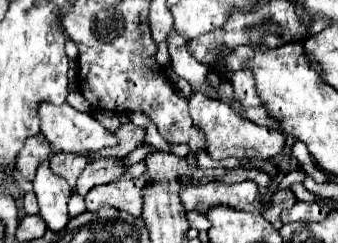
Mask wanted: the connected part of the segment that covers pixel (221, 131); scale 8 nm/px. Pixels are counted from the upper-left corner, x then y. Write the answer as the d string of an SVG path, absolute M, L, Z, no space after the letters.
M194 93L190 97L190 115L194 119L194 123L206 133L206 141L208 141L208 155L212 159L228 159L228 157L262 157L262 159L270 159L274 155L278 155L282 151L282 147L286 145L286 137L272 127L260 127L254 125L250 121L246 121L244 117L240 117L236 111L230 109L230 105L222 103L222 101L214 101L204 97L202 93Z

